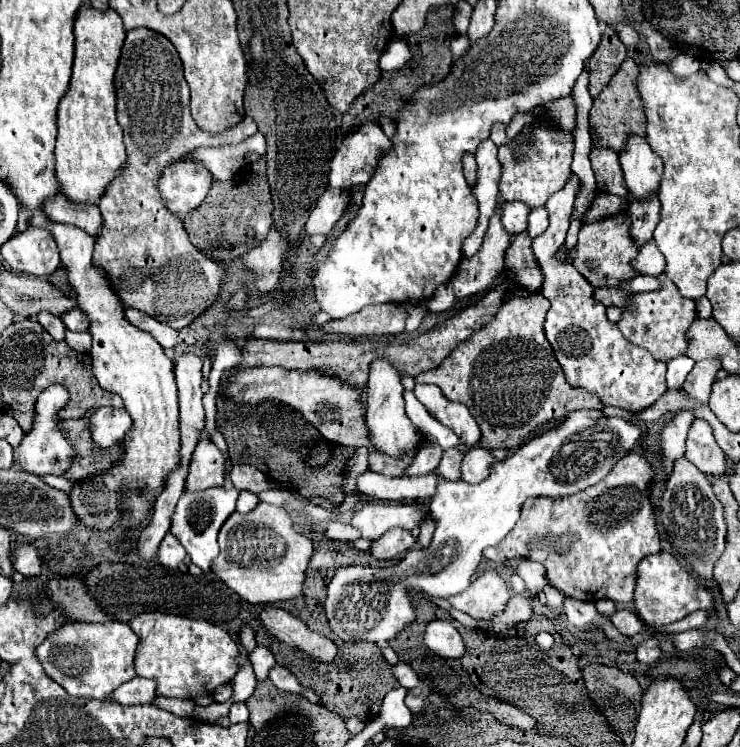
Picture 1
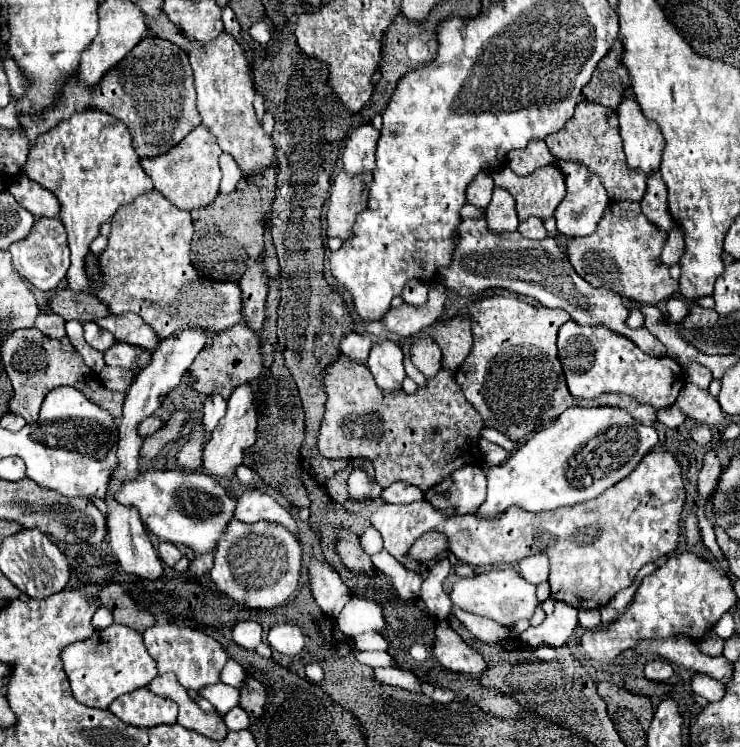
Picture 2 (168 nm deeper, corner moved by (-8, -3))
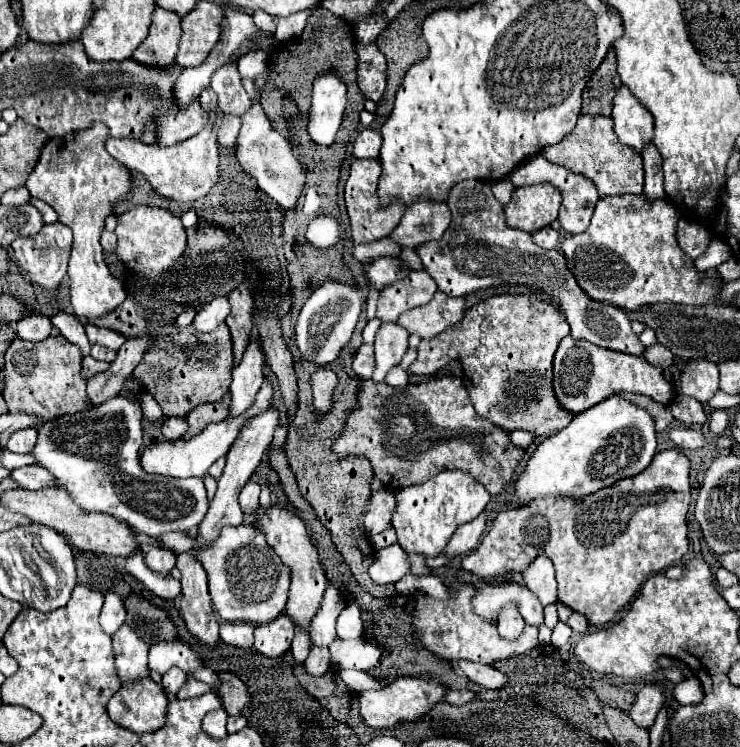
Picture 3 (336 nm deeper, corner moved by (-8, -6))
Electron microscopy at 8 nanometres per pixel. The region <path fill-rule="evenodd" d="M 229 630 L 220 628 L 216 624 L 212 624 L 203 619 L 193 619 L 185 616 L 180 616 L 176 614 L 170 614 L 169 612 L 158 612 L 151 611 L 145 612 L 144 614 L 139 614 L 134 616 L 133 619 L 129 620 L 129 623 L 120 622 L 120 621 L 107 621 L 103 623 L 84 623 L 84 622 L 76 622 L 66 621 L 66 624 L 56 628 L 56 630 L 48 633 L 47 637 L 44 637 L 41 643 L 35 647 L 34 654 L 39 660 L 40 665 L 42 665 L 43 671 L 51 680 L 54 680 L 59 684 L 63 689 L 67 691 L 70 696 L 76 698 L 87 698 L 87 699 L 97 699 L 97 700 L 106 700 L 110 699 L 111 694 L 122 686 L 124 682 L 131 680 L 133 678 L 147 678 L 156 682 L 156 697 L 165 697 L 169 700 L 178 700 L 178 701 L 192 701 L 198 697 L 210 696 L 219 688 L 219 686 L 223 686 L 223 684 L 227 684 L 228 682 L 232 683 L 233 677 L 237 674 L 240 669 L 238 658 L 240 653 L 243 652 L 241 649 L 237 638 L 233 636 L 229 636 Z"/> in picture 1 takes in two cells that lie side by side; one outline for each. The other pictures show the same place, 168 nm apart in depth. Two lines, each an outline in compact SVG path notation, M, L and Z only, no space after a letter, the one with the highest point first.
M158 611L136 615L128 624L139 640L134 658L136 677L156 682L156 697L192 701L210 696L219 686L232 683L240 669L238 658L243 649L235 636L229 636L229 630L216 624Z
M66 621L66 624L48 633L38 643L34 654L45 674L63 687L70 696L106 700L124 682L136 678L134 658L138 643L135 631L126 622Z

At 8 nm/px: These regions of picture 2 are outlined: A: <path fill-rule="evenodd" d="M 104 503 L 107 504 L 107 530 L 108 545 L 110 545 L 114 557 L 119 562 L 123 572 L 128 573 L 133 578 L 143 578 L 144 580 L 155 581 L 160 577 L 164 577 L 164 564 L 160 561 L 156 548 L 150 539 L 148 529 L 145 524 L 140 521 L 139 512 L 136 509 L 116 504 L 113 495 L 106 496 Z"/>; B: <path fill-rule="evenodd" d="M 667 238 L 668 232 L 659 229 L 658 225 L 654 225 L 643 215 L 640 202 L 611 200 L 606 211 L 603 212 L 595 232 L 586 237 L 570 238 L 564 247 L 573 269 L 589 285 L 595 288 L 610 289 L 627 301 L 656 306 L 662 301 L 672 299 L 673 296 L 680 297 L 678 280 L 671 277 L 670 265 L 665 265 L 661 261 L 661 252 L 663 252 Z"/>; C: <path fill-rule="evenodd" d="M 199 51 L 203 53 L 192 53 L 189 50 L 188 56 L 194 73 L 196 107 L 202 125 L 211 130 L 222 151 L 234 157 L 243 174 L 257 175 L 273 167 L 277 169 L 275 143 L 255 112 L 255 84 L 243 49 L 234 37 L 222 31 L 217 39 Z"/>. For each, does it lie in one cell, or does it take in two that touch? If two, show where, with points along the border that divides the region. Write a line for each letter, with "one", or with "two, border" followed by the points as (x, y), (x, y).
A: one
B: one
C: one

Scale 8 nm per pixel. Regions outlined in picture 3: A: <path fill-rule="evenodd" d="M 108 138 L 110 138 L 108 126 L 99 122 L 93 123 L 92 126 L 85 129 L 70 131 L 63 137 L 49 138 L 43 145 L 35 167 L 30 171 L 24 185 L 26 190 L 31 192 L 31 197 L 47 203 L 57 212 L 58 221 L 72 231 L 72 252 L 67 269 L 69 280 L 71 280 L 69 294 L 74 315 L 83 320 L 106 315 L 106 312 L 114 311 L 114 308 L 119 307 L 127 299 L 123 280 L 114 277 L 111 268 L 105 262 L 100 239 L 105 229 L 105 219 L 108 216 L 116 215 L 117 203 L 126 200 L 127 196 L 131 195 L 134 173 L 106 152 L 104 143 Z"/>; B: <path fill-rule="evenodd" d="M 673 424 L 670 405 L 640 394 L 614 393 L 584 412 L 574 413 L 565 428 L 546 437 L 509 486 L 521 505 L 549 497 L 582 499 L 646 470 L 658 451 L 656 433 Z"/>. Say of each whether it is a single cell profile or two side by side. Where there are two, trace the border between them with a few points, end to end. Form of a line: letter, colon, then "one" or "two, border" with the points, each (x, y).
A: one
B: two, border (613, 396), (630, 400), (639, 407), (644, 408), (649, 413), (656, 432)

